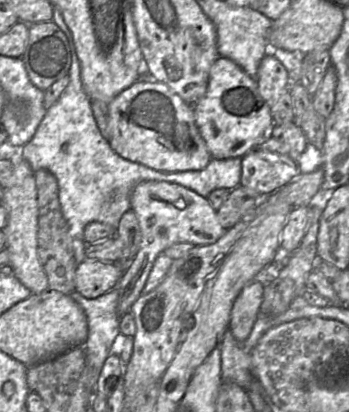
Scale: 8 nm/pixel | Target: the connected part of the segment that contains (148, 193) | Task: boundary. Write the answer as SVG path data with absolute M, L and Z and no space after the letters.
M140 182L131 191L130 206L137 216L142 239L136 255L127 264L117 284L119 316L127 313L140 297L155 259L165 249L181 242L191 243L194 246L213 244L226 232L226 229L219 223L216 210L212 208L207 198L176 183Z

